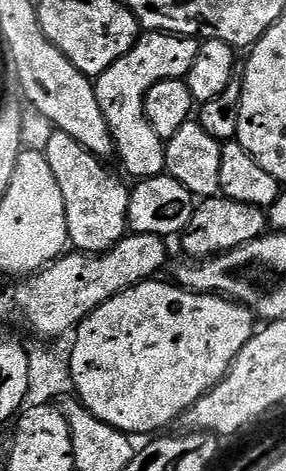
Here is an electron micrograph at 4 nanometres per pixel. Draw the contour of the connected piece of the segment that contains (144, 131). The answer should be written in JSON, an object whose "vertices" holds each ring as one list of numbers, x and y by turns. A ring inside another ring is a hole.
{"vertices":[[162,31,145,33,126,55,115,61,115,65,96,76,99,109,103,109,103,117,111,129,116,158,121,158,121,167,130,180,166,174,165,143,159,133,151,129,151,121,147,121,145,98,151,85,159,85,159,81,185,79,191,65,195,65,200,48,198,40,188,39,186,35,165,35]]}

